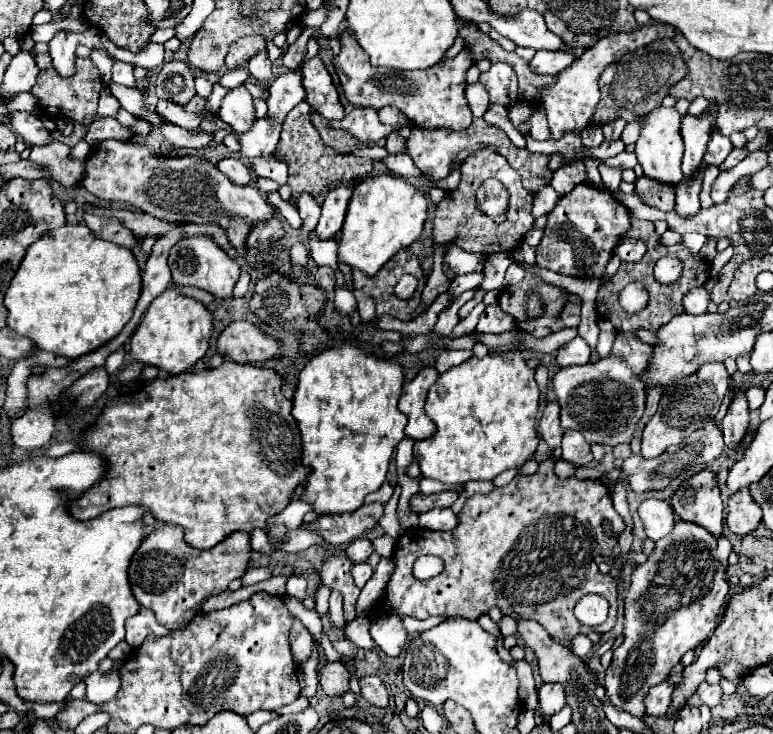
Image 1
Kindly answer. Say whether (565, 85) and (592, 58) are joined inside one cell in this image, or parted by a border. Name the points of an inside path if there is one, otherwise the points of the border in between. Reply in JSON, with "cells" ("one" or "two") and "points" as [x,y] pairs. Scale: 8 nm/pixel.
{"cells":"one","points":[[584,77]]}

